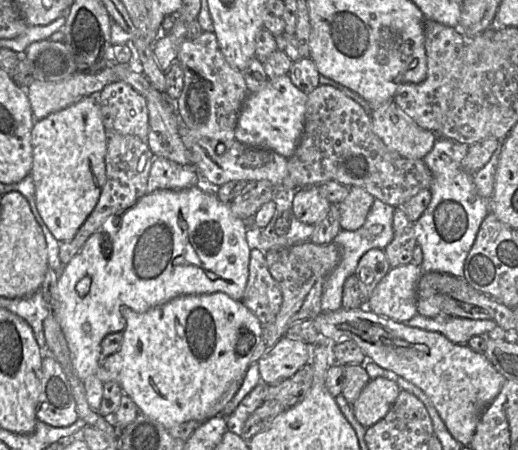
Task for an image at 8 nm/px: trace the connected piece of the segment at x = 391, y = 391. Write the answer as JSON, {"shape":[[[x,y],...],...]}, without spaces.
{"shape":[[[388,378],[370,379],[351,406],[357,421],[365,428],[376,424],[388,413],[400,390],[397,383]]]}

